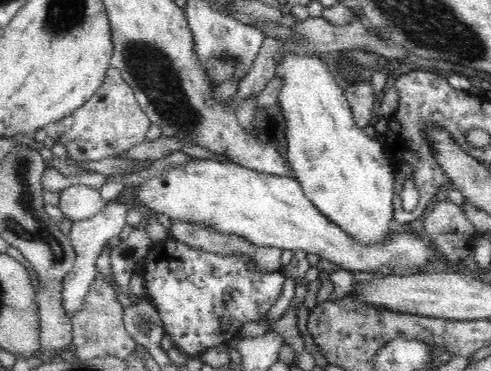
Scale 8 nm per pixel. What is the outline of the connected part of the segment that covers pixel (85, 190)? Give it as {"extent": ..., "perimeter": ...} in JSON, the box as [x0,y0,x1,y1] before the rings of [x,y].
{"extent":[58,184,105,221],"perimeter":[[[75,184],[59,192],[58,207],[72,221],[88,220],[105,207],[100,189]]]}

